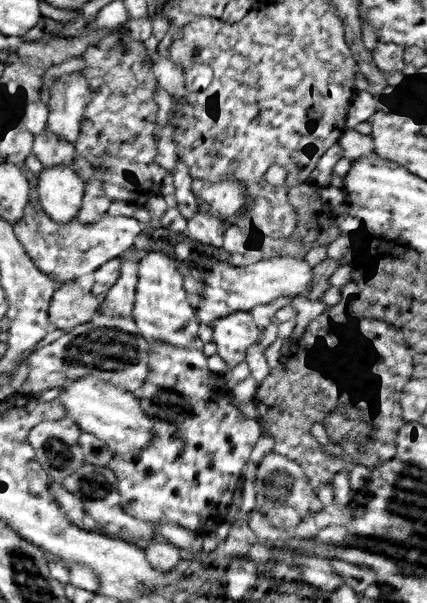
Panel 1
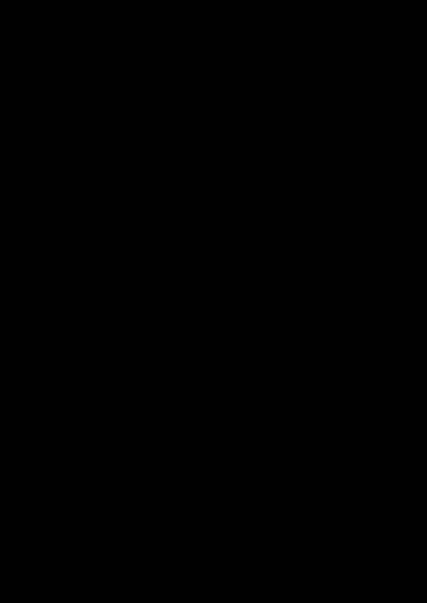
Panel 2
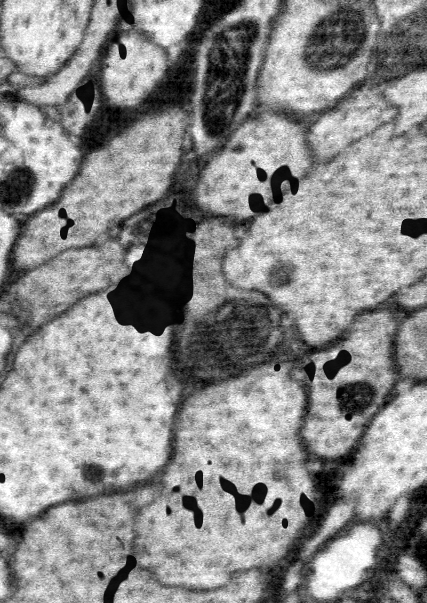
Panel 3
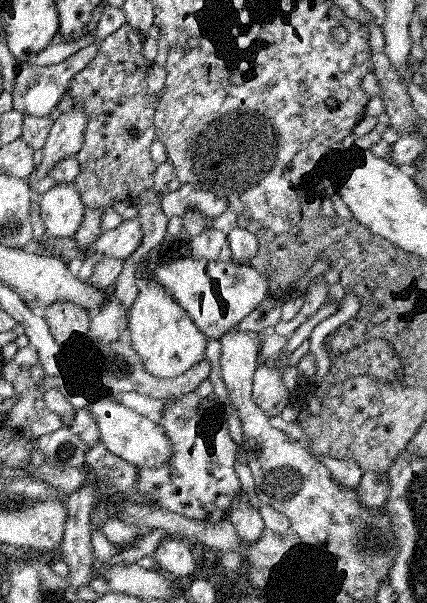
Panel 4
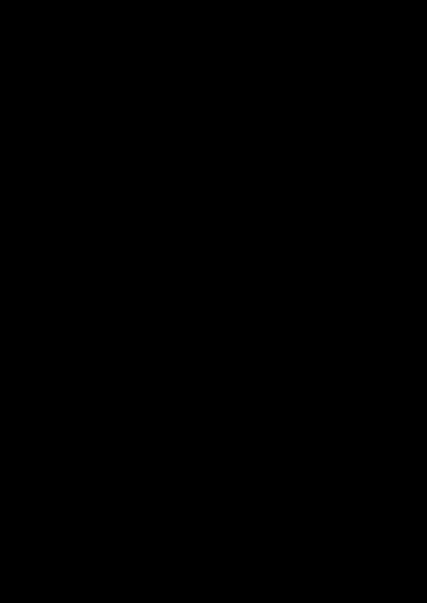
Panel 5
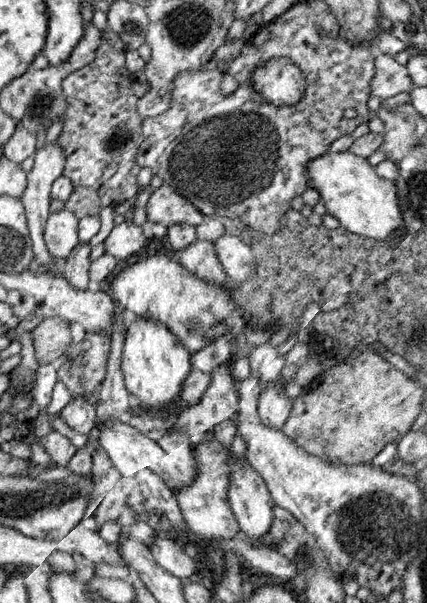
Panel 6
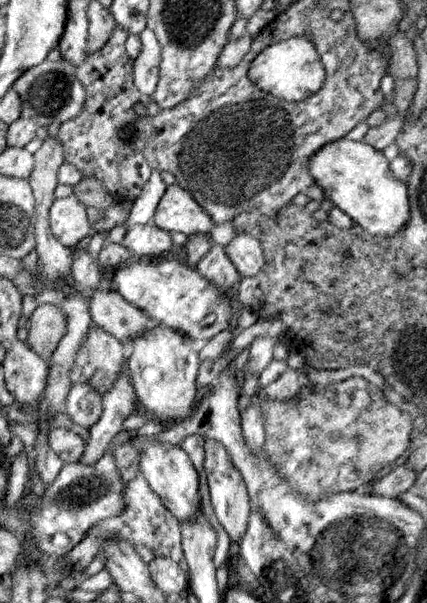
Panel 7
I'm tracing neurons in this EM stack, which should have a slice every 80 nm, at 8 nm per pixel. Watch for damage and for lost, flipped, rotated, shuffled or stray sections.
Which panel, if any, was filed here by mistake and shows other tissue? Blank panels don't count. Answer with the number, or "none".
3

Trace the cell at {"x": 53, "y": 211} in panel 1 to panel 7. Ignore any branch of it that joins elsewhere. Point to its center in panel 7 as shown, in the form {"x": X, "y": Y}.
{"x": 68, "y": 221}

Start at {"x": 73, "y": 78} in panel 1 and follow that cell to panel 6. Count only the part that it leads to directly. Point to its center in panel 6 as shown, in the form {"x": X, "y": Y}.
{"x": 49, "y": 162}

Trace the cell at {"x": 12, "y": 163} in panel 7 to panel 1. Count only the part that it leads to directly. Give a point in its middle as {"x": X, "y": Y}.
{"x": 16, "y": 144}

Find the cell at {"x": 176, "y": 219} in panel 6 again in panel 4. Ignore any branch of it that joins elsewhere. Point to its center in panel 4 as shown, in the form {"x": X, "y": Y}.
{"x": 174, "y": 204}

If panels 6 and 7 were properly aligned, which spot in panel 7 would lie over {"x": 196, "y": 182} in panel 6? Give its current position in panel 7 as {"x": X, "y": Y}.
{"x": 208, "y": 181}

